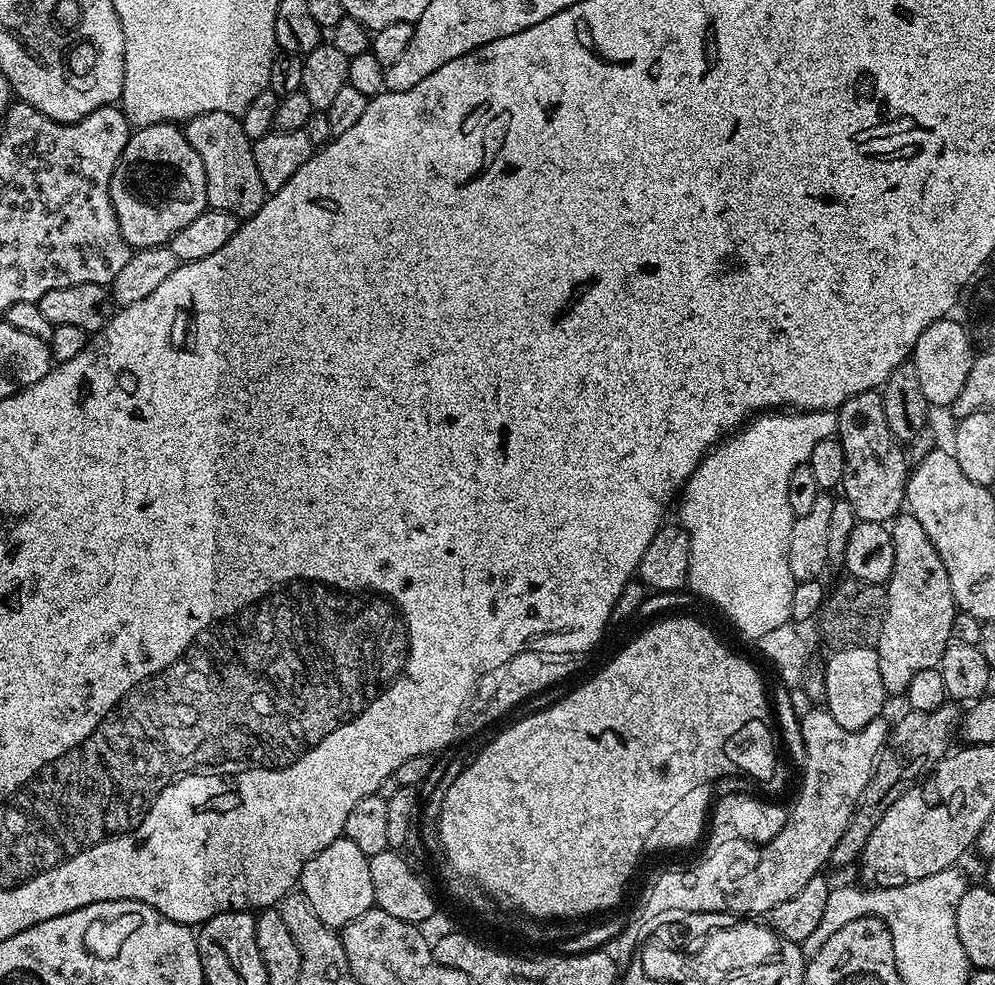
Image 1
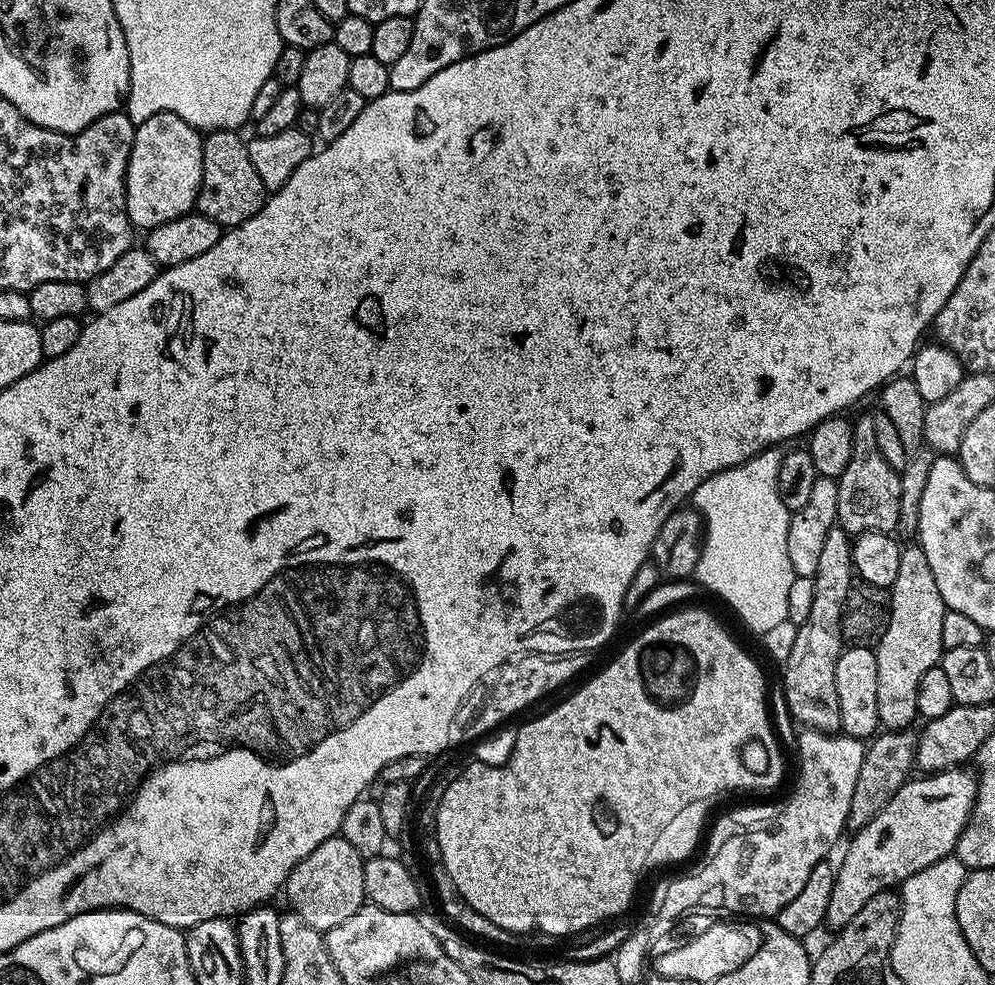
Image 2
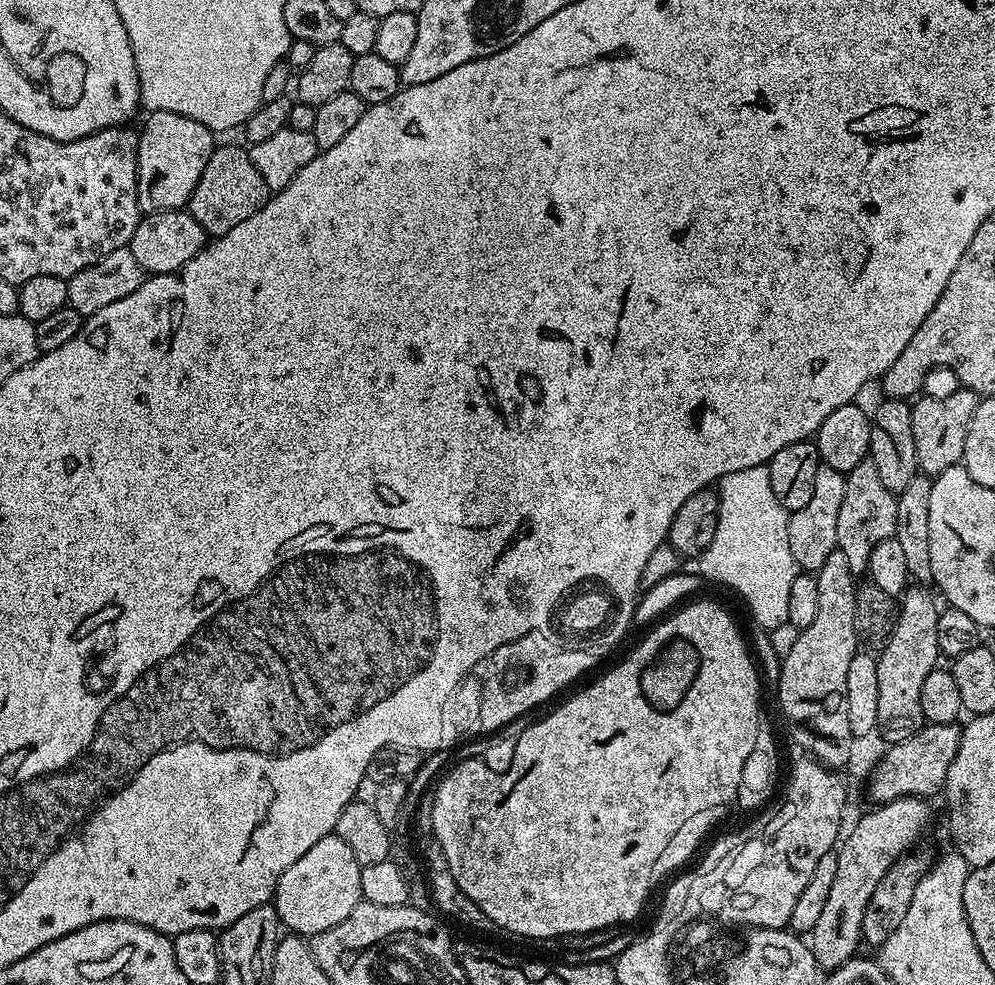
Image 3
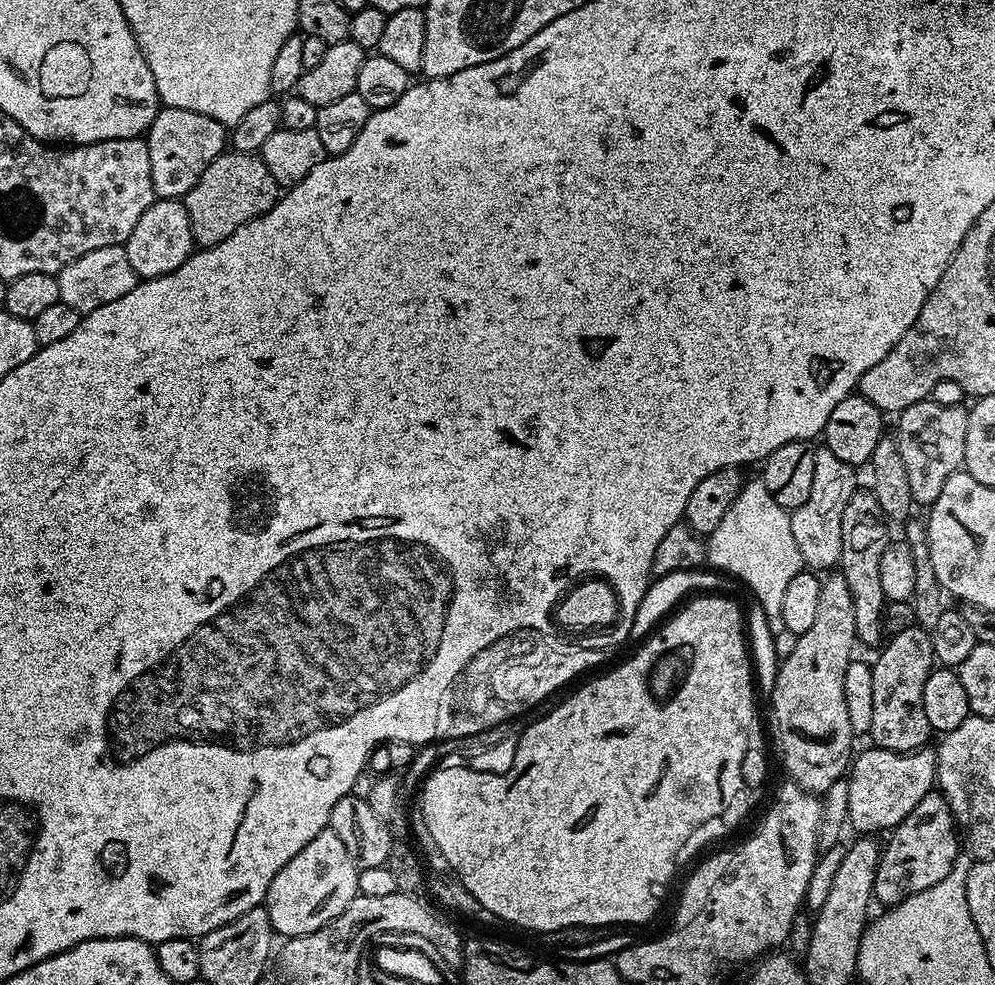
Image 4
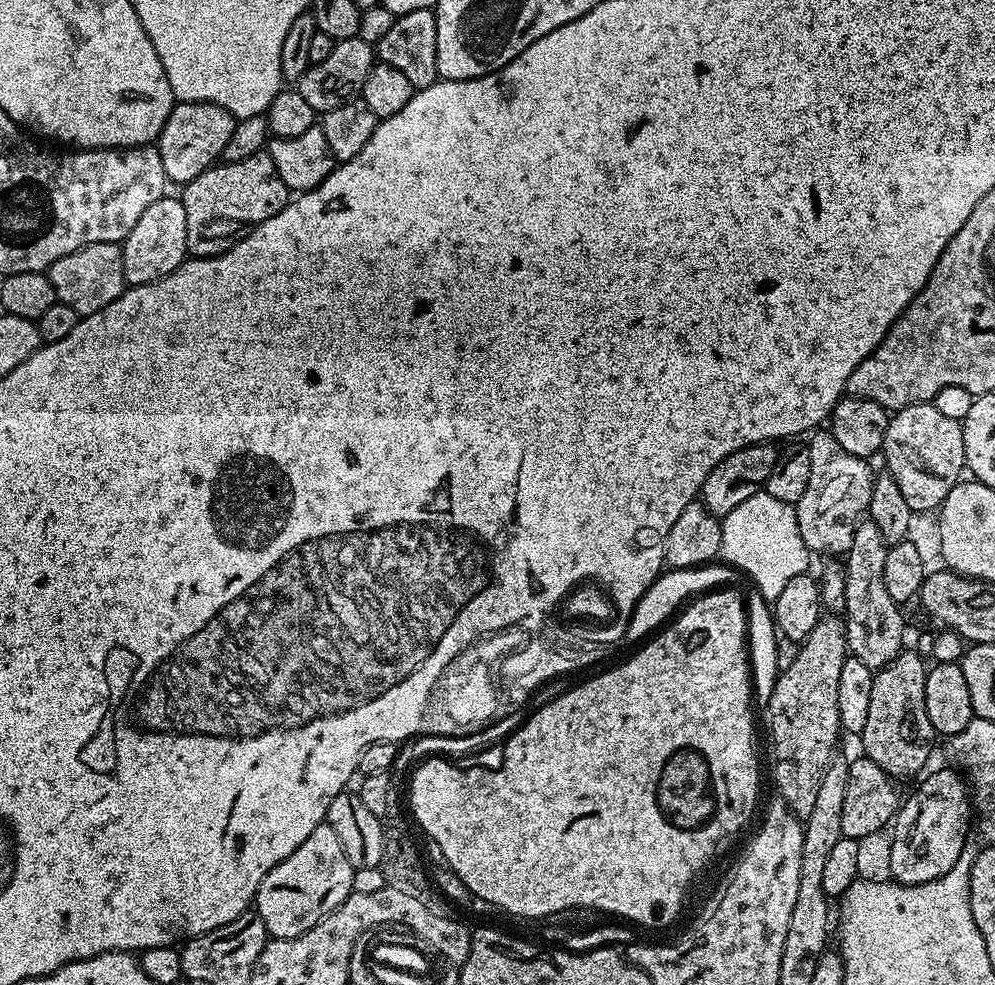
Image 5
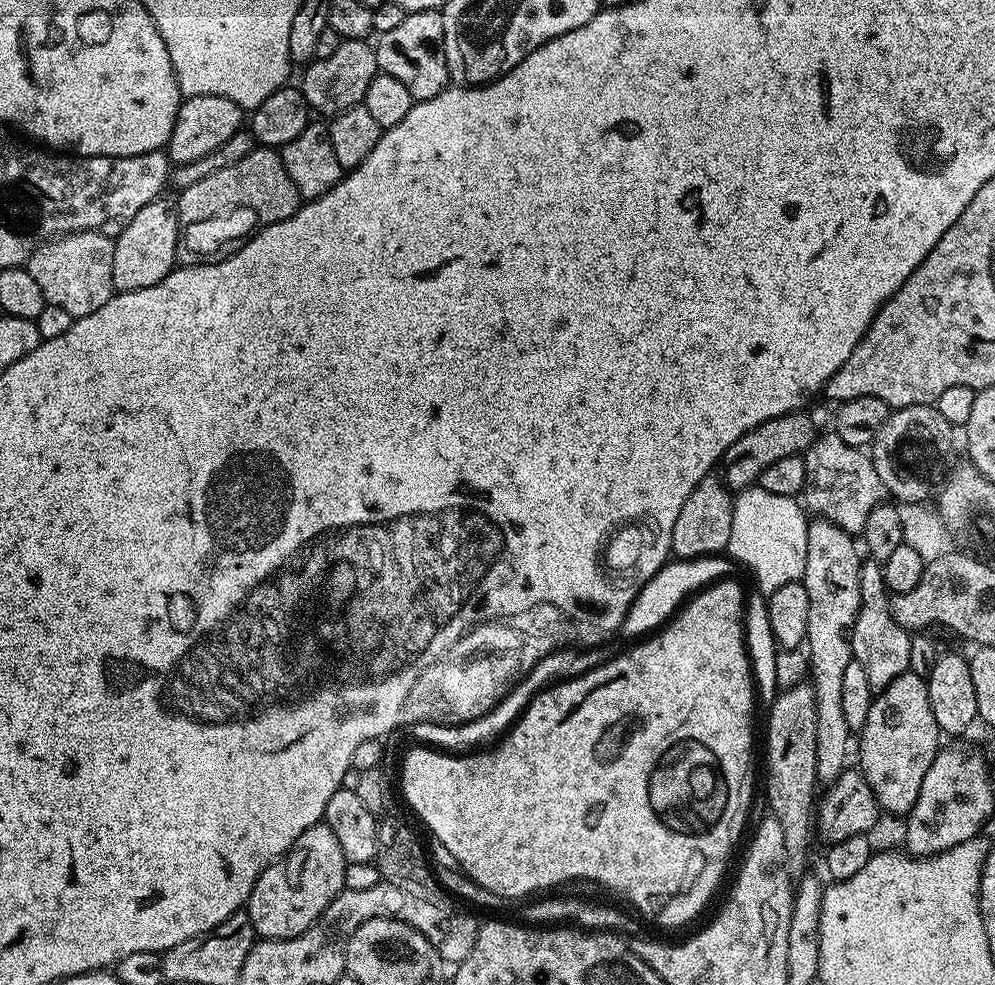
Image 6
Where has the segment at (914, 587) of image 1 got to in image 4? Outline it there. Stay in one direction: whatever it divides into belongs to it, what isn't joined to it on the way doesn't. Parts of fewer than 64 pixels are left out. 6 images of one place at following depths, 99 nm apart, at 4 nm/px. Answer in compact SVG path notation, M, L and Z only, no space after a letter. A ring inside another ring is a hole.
M919 626L903 628L901 632L891 633L890 639L879 649L880 657L871 661L874 678L874 722L870 722L870 739L875 747L891 752L914 752L929 743L928 736L931 737L933 731L930 722L926 722L926 710L922 707L922 686L926 686L926 678L934 667L931 638L931 632Z

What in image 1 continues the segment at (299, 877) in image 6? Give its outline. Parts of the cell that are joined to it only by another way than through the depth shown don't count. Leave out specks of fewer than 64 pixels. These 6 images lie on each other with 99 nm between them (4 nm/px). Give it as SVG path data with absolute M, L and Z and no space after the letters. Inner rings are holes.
M343 838L330 842L302 870L298 881L299 891L304 893L306 902L326 922L326 926L337 930L343 929L354 918L366 914L375 905L374 882L370 879L369 856L362 854L354 842Z

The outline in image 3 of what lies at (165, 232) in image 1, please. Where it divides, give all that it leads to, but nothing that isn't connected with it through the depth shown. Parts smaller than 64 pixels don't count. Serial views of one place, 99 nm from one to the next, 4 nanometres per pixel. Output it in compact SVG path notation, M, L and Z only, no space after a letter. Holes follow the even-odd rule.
M153 112L147 117L144 128L139 129L140 145L136 155L136 197L141 213L175 212L183 209L194 194L194 186L198 186L198 178L202 178L202 170L206 170L206 162L210 162L210 154L217 147L217 137L202 122L194 122L194 118L186 118L173 112Z

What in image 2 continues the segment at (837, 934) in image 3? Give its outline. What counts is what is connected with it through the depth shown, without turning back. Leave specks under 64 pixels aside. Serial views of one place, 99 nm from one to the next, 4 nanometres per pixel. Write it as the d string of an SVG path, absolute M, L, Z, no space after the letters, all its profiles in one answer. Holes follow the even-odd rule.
M961 766L909 778L898 794L886 802L884 809L855 832L836 868L834 891L830 894L830 906L826 906L827 927L845 928L874 894L895 889L906 878L955 853L958 838L968 825L976 801L978 780L968 770Z

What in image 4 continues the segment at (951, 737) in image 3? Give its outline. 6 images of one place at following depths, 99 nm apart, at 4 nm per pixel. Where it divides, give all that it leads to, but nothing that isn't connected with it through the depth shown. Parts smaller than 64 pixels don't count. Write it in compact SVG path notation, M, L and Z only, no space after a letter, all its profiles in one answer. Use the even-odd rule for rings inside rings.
M868 746L865 752L857 751L846 776L850 790L850 810L847 827L856 834L876 834L897 828L933 791L936 784L936 753L925 746L914 752L891 752L885 748Z

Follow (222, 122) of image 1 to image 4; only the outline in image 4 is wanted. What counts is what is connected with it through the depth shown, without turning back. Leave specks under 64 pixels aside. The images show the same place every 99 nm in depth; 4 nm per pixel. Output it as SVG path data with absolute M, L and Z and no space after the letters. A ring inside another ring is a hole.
M235 150L221 152L182 198L190 214L193 241L200 248L209 248L222 242L222 238L230 238L238 226L246 226L246 222L266 214L266 210L274 207L281 195L282 189L278 182L274 182L270 170L266 170L266 162L262 162L259 155Z

